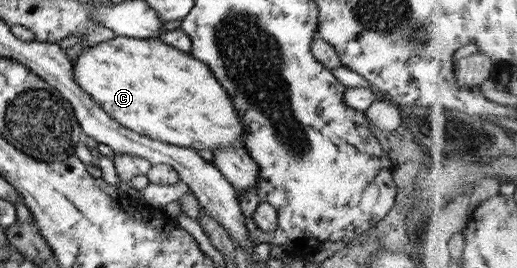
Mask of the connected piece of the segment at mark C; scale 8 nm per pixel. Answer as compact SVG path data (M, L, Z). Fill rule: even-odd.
M114 36L77 52L71 74L86 95L122 127L185 148L240 146L241 121L209 67L159 39Z

